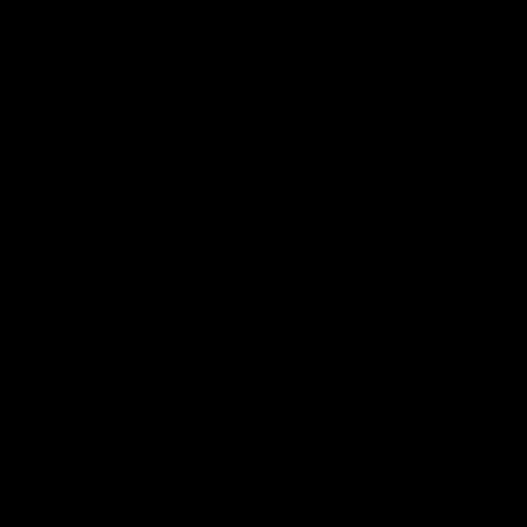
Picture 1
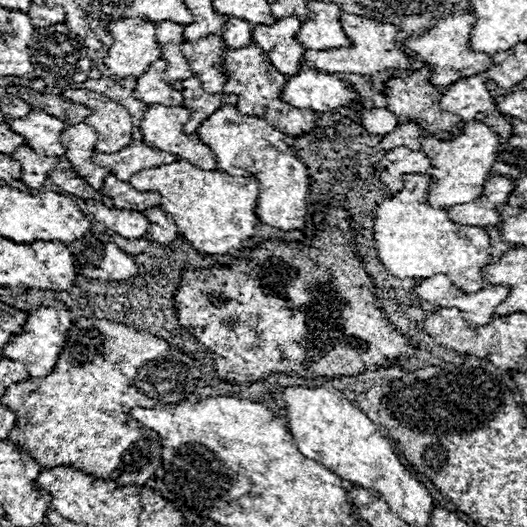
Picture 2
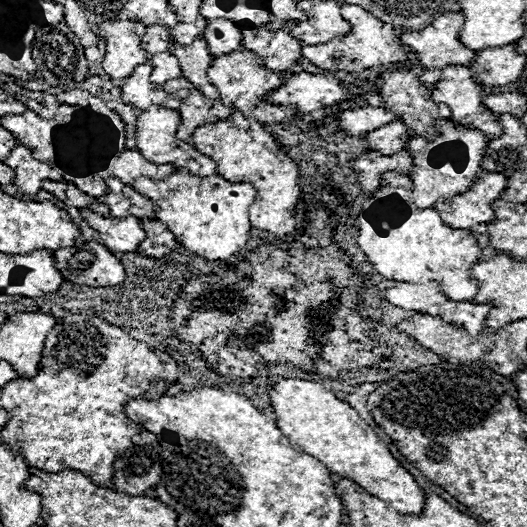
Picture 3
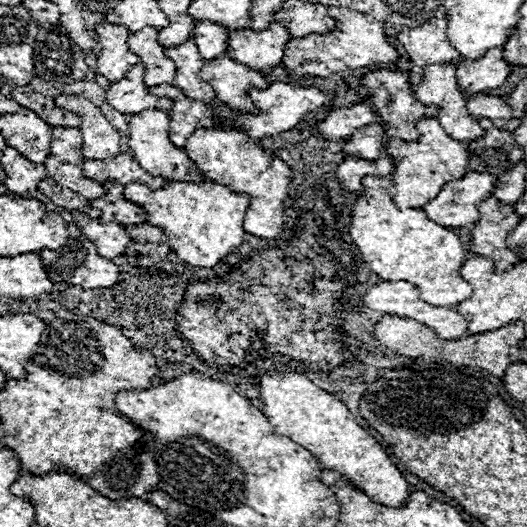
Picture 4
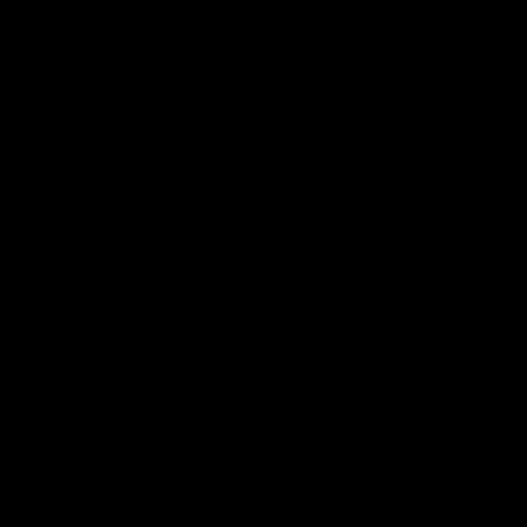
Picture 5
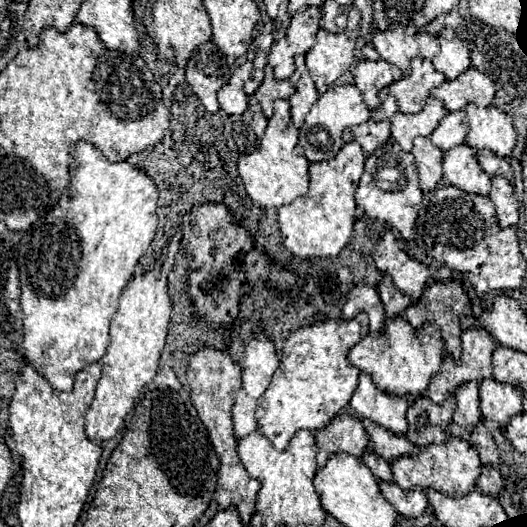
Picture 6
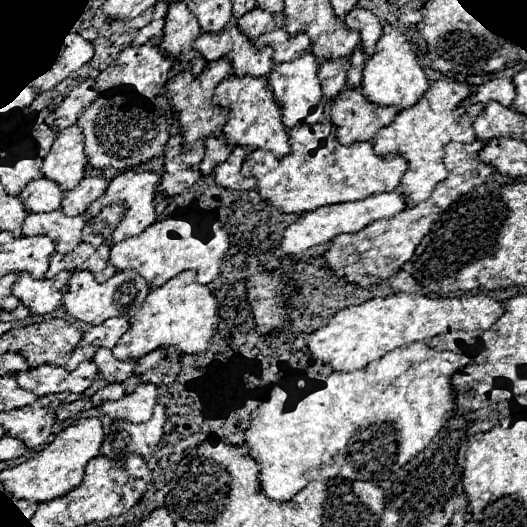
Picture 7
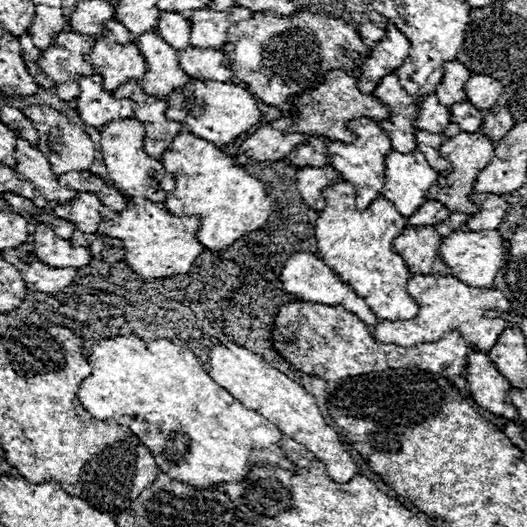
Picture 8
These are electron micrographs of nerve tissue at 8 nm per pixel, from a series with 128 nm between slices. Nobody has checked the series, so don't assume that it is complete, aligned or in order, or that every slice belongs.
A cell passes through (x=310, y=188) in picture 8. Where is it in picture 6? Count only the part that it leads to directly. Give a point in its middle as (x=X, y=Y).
(x=360, y=297)

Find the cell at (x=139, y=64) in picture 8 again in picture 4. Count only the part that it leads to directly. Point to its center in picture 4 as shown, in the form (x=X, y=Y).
(x=159, y=70)

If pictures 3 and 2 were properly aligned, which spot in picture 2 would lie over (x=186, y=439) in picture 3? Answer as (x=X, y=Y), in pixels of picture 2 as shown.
(x=181, y=434)

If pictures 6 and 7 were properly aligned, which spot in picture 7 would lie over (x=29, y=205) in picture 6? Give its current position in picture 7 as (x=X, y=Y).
(x=352, y=496)

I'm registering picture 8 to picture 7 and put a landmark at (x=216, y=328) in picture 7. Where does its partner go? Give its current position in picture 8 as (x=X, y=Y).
(x=184, y=274)

